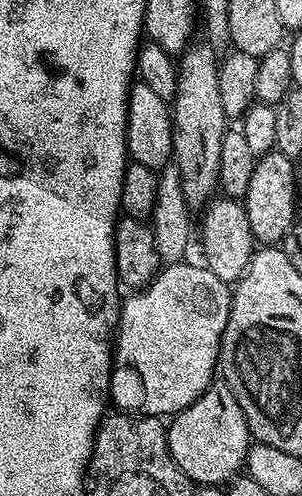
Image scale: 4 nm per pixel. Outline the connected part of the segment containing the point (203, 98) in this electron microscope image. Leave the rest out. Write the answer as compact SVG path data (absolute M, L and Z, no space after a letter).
M208 44L188 46L177 62L179 79L171 111L175 149L173 162L179 171L185 200L191 208L206 207L219 190L221 140L229 129L229 119L221 105L221 87L217 84L218 65L217 51Z

